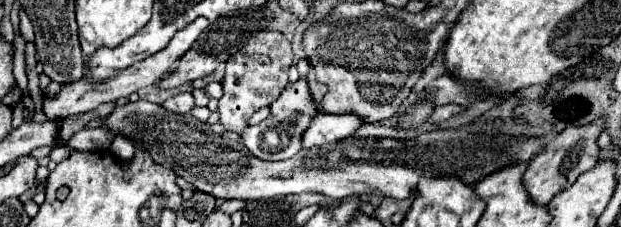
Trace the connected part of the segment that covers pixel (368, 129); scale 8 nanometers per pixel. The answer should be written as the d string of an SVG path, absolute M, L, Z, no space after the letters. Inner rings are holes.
M366 123L360 130L356 131L354 137L356 138L383 138L383 137L390 137L396 138L398 135L396 130L398 125L376 125L376 124L369 124Z

